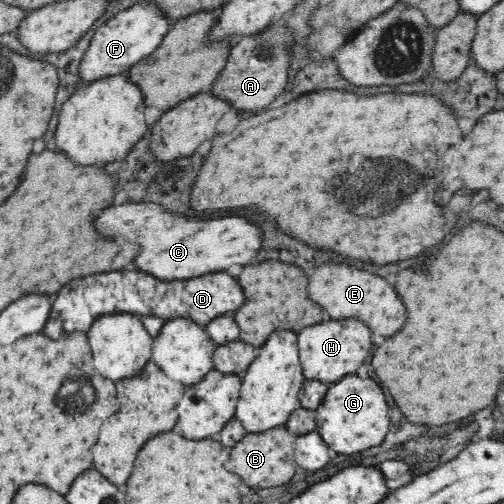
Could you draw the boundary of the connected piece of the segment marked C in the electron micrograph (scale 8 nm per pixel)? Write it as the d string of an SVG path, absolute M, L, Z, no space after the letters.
M138 202L138 204L124 204L124 206L112 206L106 208L98 220L94 222L96 230L106 236L122 236L126 240L134 240L140 244L140 254L136 256L134 264L138 270L148 272L160 280L186 280L196 278L208 272L216 270L228 270L232 264L250 264L260 248L262 248L262 232L258 226L254 226L252 220L244 216L224 216L216 220L196 220L196 218L186 218L186 216L176 216L166 210L162 210L158 204L148 204L148 202Z

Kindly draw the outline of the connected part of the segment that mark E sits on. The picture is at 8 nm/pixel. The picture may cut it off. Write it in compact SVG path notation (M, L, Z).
M322 264L316 268L316 272L310 276L310 284L308 284L308 292L310 292L310 298L314 302L320 304L324 310L328 310L331 319L348 319L349 317L355 317L362 322L366 322L370 326L370 330L380 336L394 336L404 324L406 324L406 308L402 304L402 300L398 298L396 290L392 284L388 284L384 278L378 276L378 280L374 278L372 282L372 276L366 274L366 270L362 270L356 267L356 270L350 270L350 268L340 268L338 264Z

